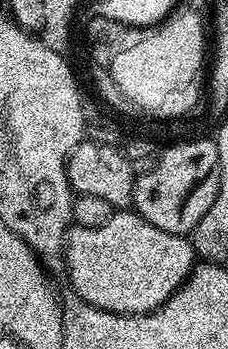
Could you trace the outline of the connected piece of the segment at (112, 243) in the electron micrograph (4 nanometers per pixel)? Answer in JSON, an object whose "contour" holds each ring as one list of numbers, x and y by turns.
{"contour":[[131,208,116,209,109,224,101,228,85,228,72,225,67,231,65,243,65,275,75,289,74,297,88,302,98,310,114,314,148,314,161,309,175,291,183,287,183,281,197,265,195,247,190,237,161,232,161,228,149,224]]}

